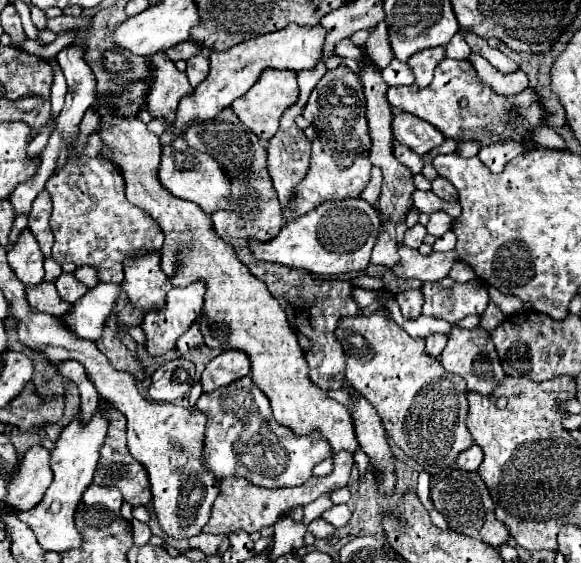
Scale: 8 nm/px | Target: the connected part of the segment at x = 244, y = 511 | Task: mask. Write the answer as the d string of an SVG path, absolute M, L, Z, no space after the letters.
M336 453L334 455L334 469L330 475L324 477L310 477L308 483L300 485L300 487L292 487L292 489L264 489L264 487L256 487L252 485L248 479L244 477L226 477L220 483L220 495L216 497L214 505L212 505L212 513L210 513L210 521L208 525L202 529L204 533L232 533L232 531L246 531L246 533L254 533L260 531L262 527L274 525L280 517L288 515L294 507L304 507L308 503L312 503L314 499L318 499L324 493L332 493L340 487L346 487L348 477L350 477L350 469L354 465L354 459L350 453Z

